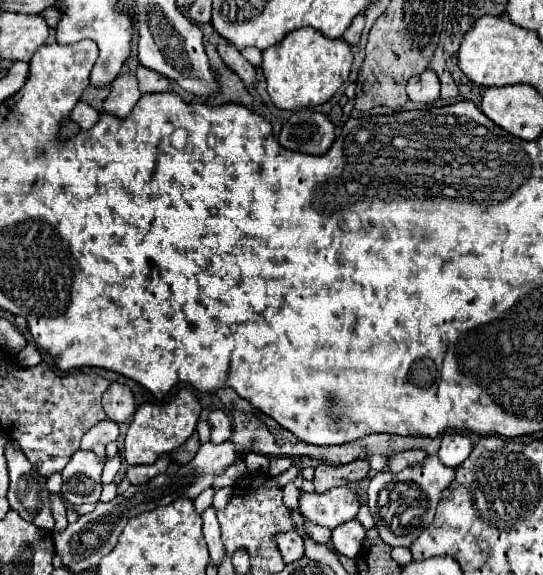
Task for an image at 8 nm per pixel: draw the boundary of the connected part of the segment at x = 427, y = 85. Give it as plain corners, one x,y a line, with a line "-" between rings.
425,70
423,74
417,74
407,84
407,96
413,102
431,104
439,100
439,78
433,70

